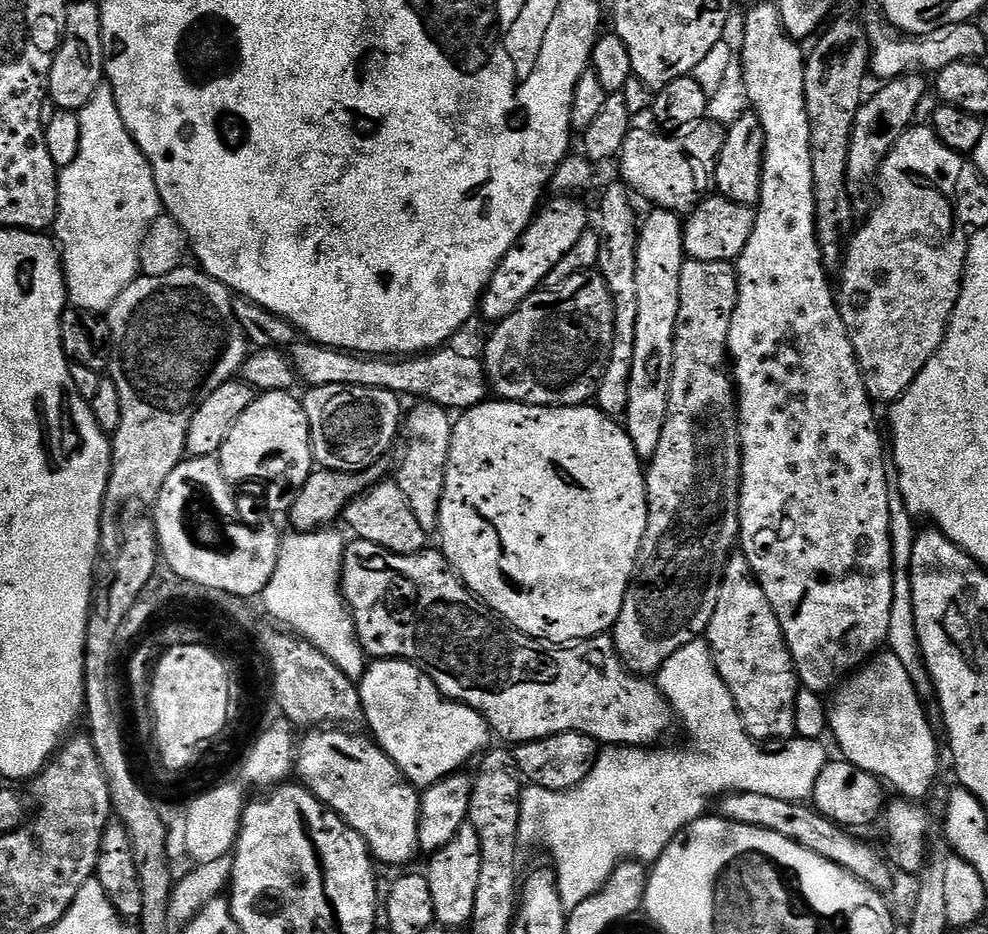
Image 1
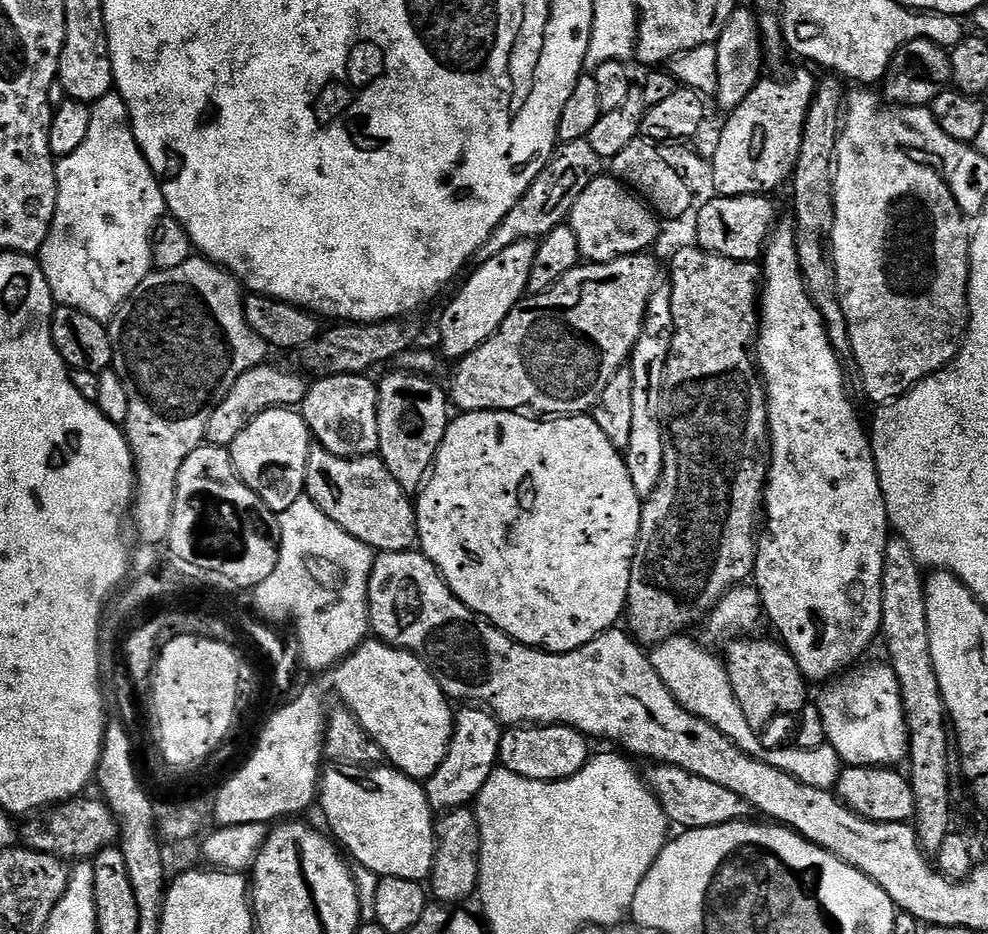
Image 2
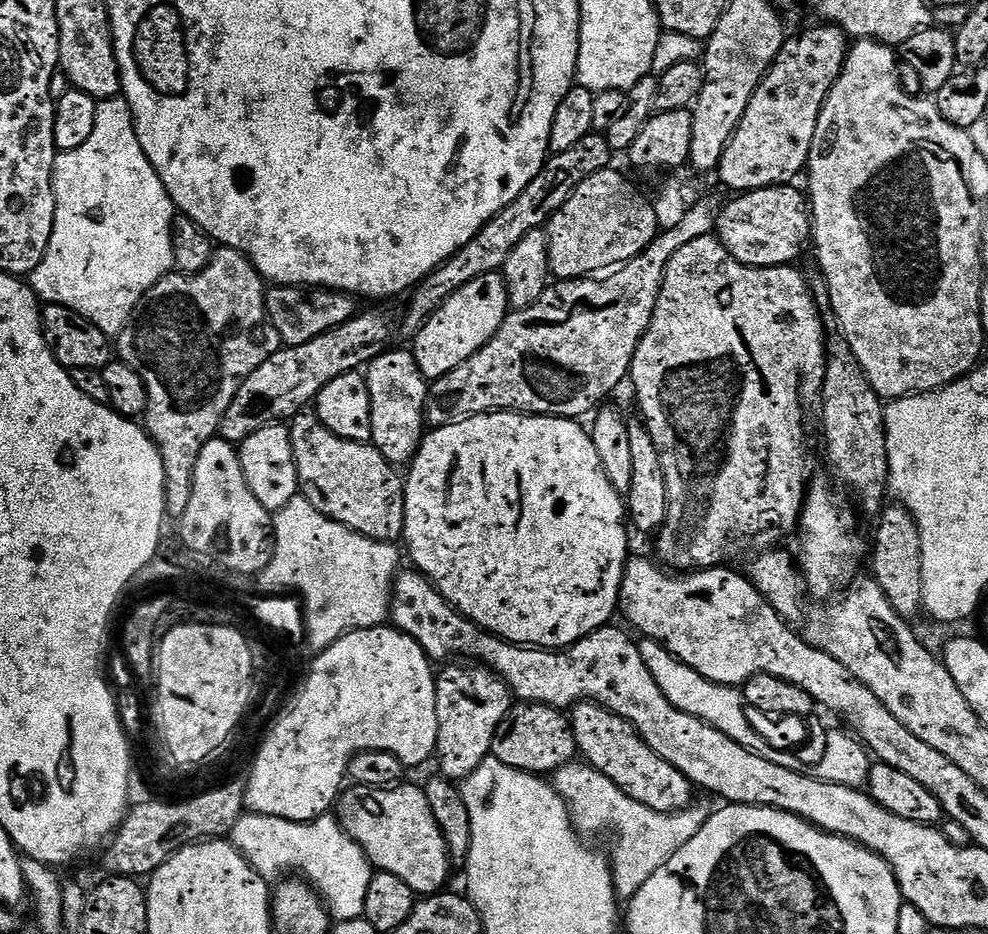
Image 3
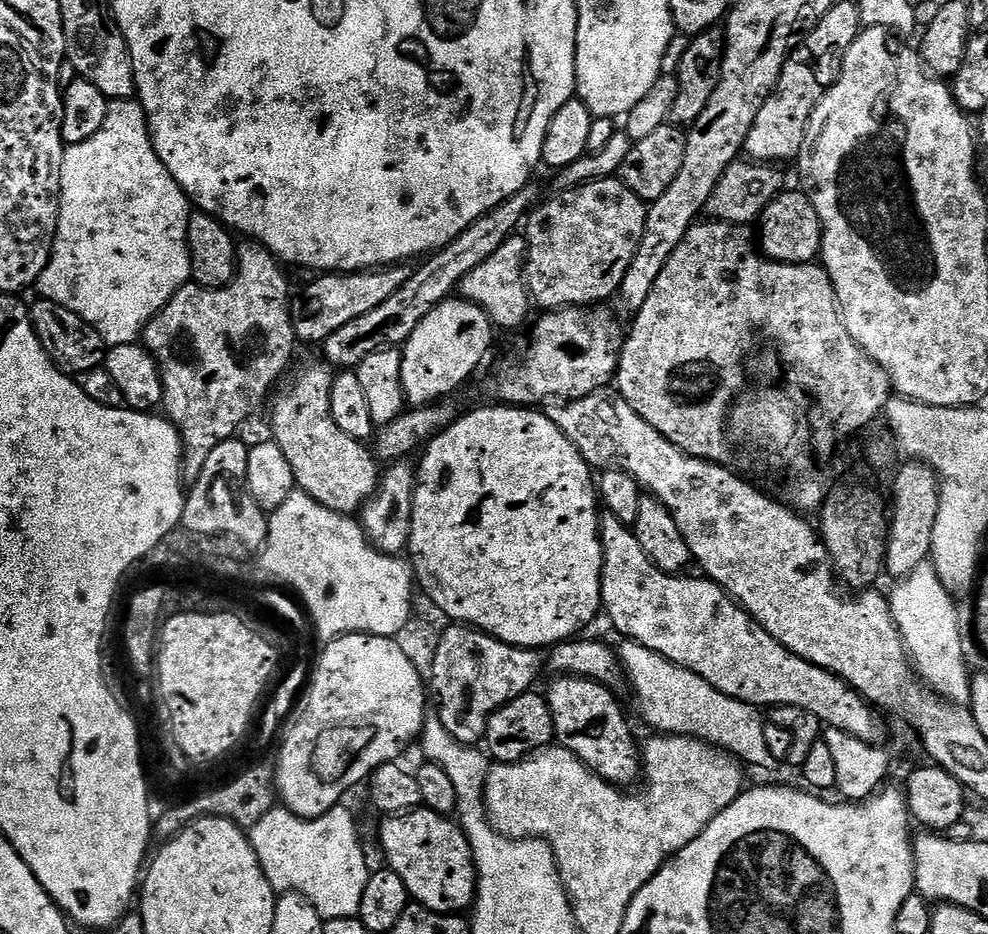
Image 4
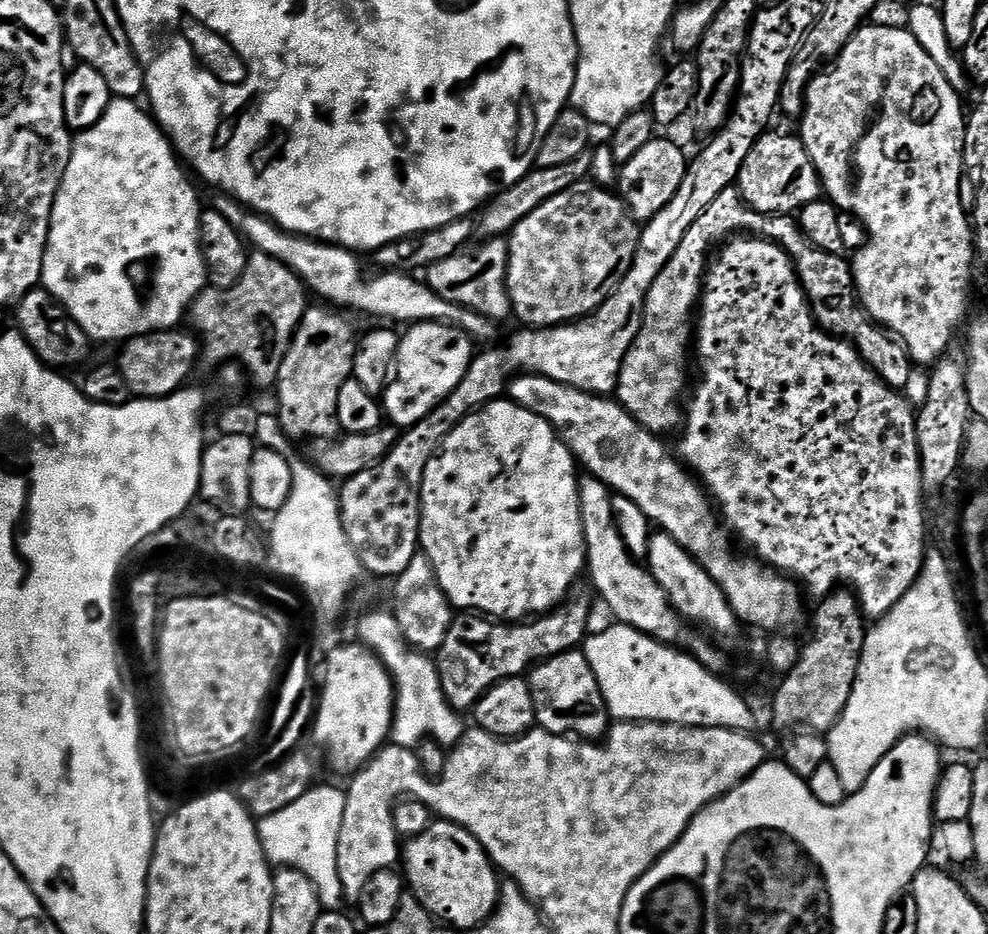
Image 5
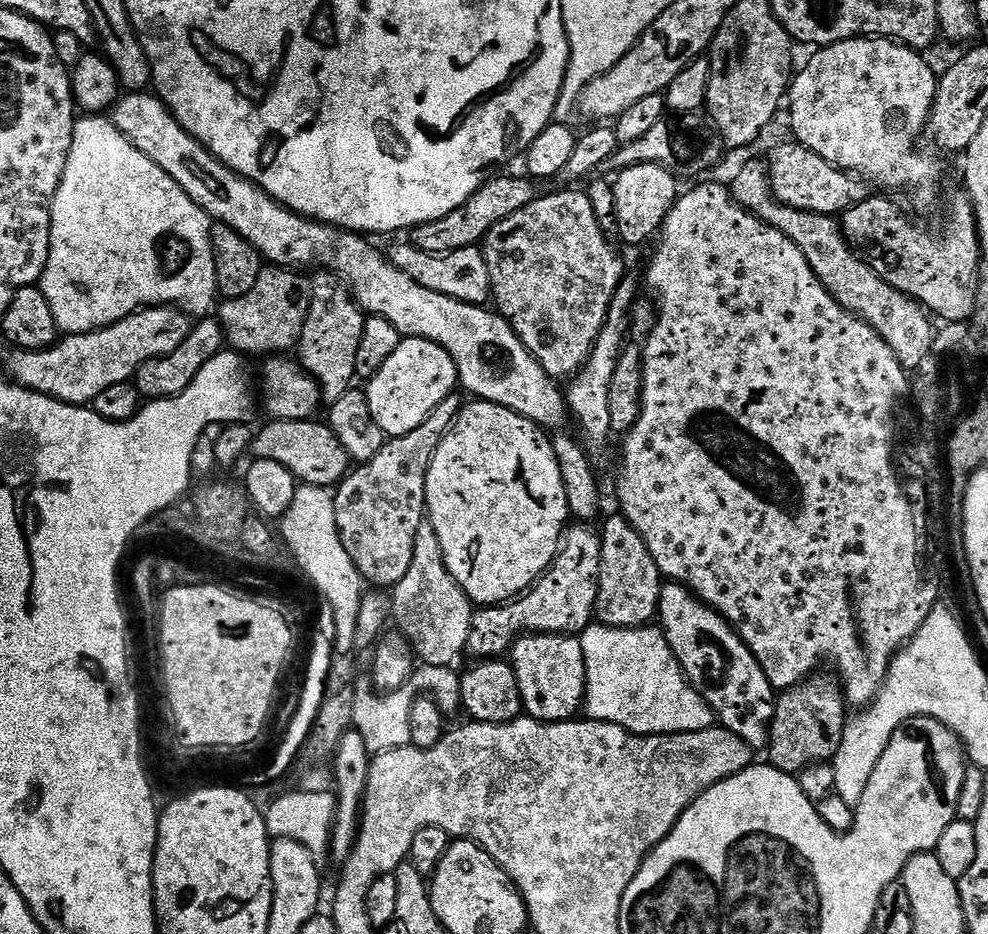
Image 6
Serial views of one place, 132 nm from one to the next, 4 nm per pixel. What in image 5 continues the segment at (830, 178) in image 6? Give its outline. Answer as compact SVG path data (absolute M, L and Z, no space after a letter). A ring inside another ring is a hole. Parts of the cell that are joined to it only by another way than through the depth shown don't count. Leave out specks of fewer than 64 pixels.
M765 131L754 142L746 162L742 162L738 187L740 195L756 212L768 216L786 216L799 213L808 204L814 204L822 196L820 175L812 164L799 135L783 136L780 132Z

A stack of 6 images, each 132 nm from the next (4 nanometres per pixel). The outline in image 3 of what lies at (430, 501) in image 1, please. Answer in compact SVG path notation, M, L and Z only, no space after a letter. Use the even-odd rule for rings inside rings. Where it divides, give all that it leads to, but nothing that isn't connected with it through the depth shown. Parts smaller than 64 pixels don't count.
M407 347L395 348L370 361L364 372L366 386L370 390L370 443L391 464L408 466L426 435L424 405L428 403L430 384L422 370L418 370L418 362L411 350Z

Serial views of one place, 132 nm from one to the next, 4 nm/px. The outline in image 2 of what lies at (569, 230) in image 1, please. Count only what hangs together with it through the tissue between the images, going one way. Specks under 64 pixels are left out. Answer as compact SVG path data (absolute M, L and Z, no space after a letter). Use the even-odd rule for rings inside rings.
M535 240L516 242L490 258L490 262L471 269L472 277L456 292L456 297L444 308L440 316L440 348L439 351L459 362L470 355L478 346L482 346L506 322L510 310L525 299L530 282L530 269L536 257Z

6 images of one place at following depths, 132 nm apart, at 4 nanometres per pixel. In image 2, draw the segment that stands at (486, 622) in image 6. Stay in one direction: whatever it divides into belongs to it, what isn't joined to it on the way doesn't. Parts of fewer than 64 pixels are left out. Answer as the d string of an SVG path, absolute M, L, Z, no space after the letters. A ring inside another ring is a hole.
M464 706L455 713L452 721L452 739L446 750L446 758L442 758L442 766L434 770L434 774L423 781L424 793L428 805L437 813L443 814L453 808L467 808L480 795L482 786L490 778L490 774L497 768L500 759L500 743L504 728L489 709L483 706Z

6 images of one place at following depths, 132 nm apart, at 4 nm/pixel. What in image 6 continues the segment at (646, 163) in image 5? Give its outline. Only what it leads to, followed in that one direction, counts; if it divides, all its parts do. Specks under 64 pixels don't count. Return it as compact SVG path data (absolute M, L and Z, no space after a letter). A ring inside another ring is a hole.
M639 164L619 169L616 180L611 181L614 190L614 210L618 218L619 239L628 244L644 244L664 227L670 210L676 205L678 178L670 170L657 164Z

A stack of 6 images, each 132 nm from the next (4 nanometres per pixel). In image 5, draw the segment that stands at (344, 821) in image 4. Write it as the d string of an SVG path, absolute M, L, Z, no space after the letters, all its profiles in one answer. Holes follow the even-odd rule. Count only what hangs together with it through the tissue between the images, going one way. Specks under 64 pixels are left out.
M312 786L296 802L258 824L260 844L269 865L293 868L314 882L320 903L325 909L340 910L346 897L342 878L338 878L338 830L342 830L342 814L346 814L346 792L341 788Z

